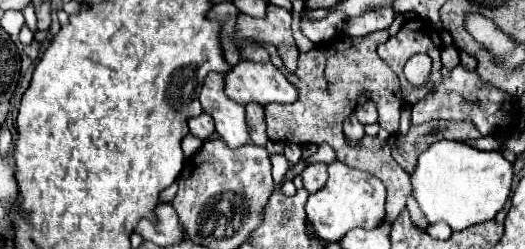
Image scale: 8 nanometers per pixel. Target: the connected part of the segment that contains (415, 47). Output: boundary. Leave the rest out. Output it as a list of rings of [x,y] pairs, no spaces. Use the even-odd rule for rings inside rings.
[[[398,31],[380,45],[378,55],[398,77],[402,77],[404,63],[416,53],[426,53],[432,57],[430,83],[434,83],[440,77],[440,47],[442,41],[438,31]]]

